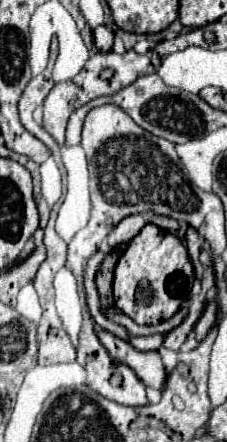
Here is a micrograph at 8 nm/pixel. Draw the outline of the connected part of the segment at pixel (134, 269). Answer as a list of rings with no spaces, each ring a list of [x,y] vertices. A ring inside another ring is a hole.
[[[146,225],[128,245],[128,249],[124,251],[124,255],[120,257],[116,271],[114,271],[114,299],[116,299],[116,307],[126,313],[130,319],[134,319],[140,325],[154,325],[154,323],[162,323],[166,319],[170,319],[172,315],[176,315],[176,311],[182,307],[182,301],[186,301],[190,297],[190,289],[194,283],[196,275],[194,275],[194,267],[190,263],[190,255],[188,249],[184,247],[184,243],[170,231],[162,231],[156,225]]]

